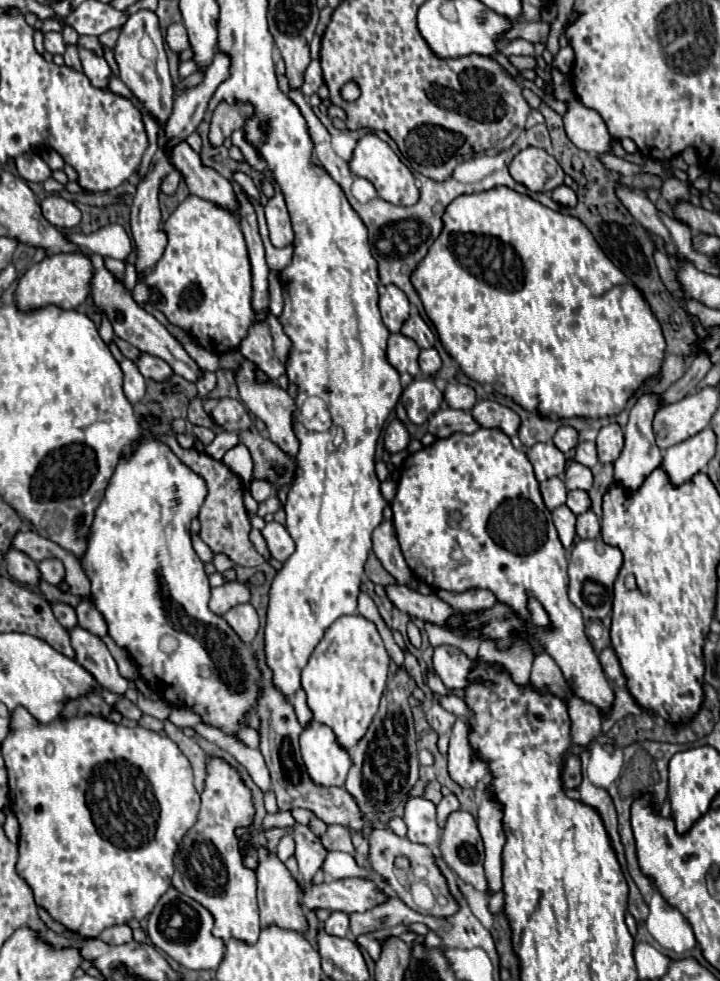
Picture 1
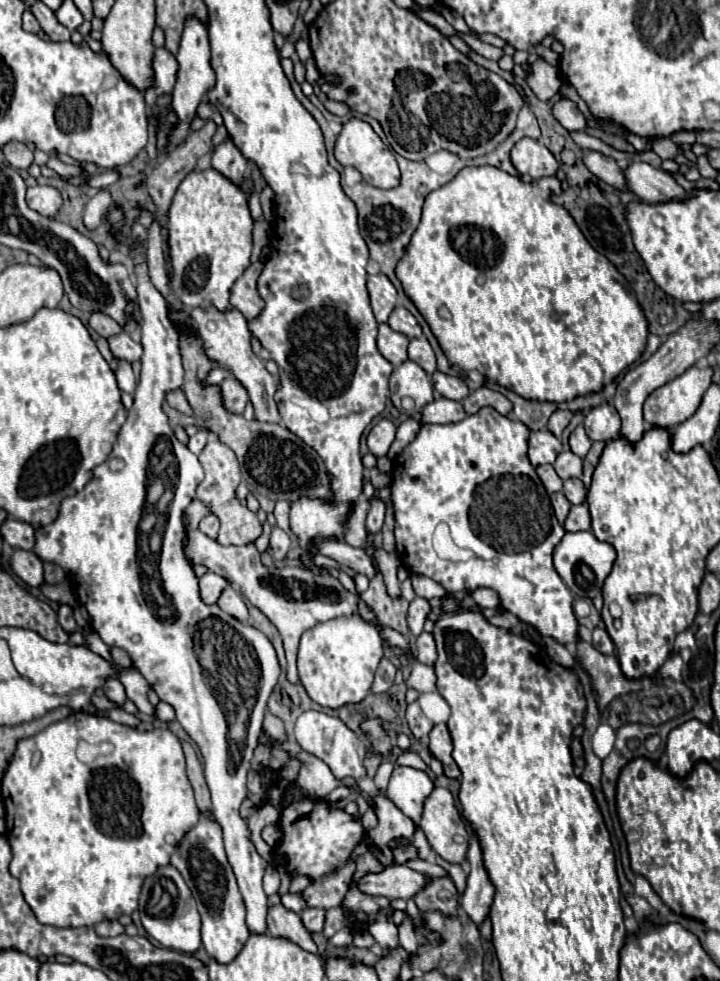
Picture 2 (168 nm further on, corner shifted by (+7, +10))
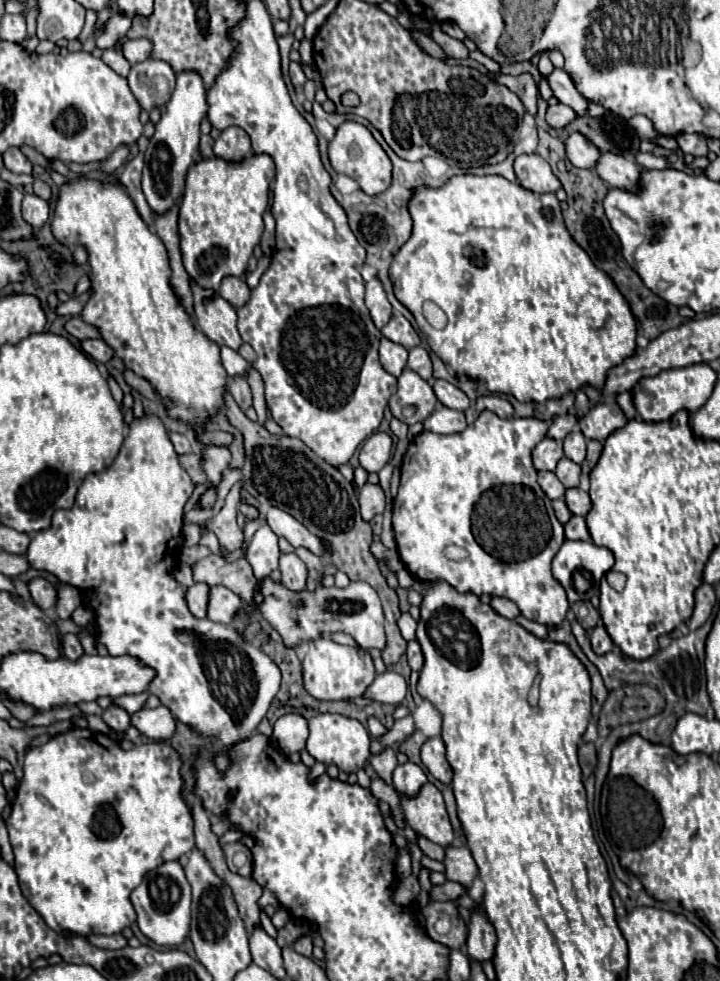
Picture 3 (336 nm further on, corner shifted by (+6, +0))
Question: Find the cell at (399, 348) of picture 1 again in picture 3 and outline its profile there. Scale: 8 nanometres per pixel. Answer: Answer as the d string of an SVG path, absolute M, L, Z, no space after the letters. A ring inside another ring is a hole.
M381 337L381 347L379 347L379 357L381 357L381 365L385 371L389 371L391 375L399 377L399 373L405 369L407 365L407 349L403 345L397 345L393 341L389 341L387 337Z

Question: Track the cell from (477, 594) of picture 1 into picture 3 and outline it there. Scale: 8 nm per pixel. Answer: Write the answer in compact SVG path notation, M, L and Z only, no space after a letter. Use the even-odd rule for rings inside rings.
M493 597L493 599L491 599L491 607L493 607L499 615L503 615L503 617L507 617L507 619L515 619L515 617L519 615L517 605L515 605L513 601L507 601L505 597Z

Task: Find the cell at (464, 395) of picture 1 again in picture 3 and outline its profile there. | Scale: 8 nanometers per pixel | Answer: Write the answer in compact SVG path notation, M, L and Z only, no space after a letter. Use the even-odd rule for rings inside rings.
M435 379L433 383L433 391L437 395L437 399L449 407L449 409L457 409L457 411L465 411L469 407L469 399L467 395L457 389L455 385L451 385L449 381L443 381L443 379Z

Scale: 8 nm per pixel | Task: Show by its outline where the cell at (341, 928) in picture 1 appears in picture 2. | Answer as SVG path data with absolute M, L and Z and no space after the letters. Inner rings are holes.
M304 909L300 919L310 933L322 933L322 927L324 927L324 911L322 909Z

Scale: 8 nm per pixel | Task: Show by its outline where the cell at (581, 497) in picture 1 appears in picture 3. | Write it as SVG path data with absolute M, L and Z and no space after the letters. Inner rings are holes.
M573 487L573 489L567 489L567 493L565 493L565 503L567 503L567 507L569 507L569 511L573 513L573 515L587 515L589 513L589 509L591 509L591 501L589 501L589 495L583 491L583 489L577 489L577 487Z

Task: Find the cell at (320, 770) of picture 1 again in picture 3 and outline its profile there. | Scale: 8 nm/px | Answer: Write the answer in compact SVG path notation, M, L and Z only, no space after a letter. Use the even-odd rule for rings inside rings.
M321 713L313 719L309 719L309 737L307 737L307 745L305 749L309 751L309 755L315 761L321 761L325 765L337 765L339 771L351 775L357 773L359 769L365 767L367 759L369 759L369 731L357 721L357 719L349 719L343 715L333 715L333 713Z

